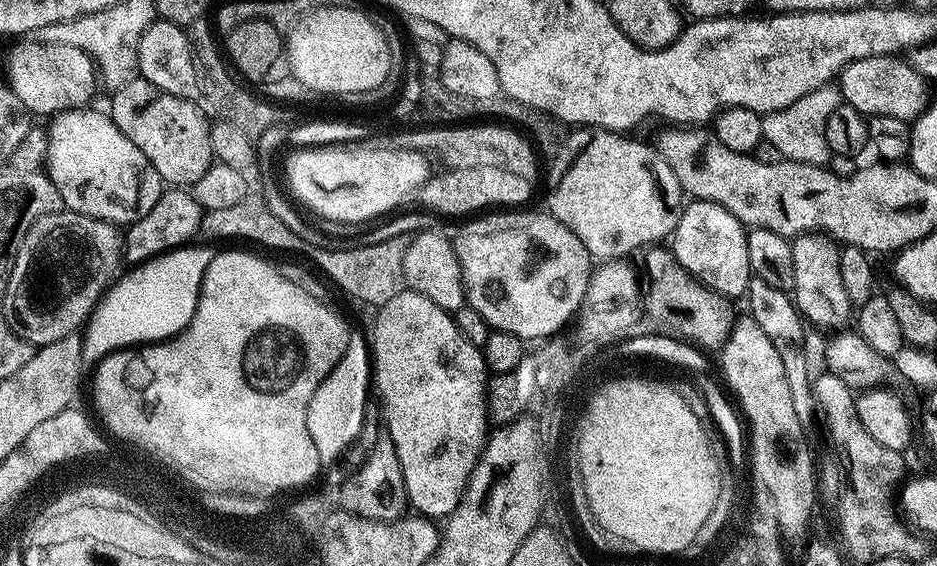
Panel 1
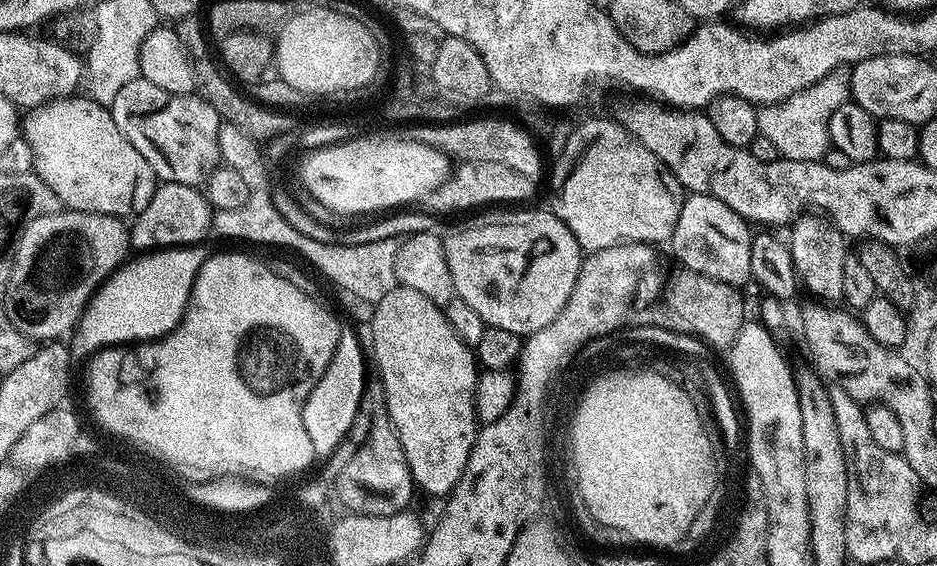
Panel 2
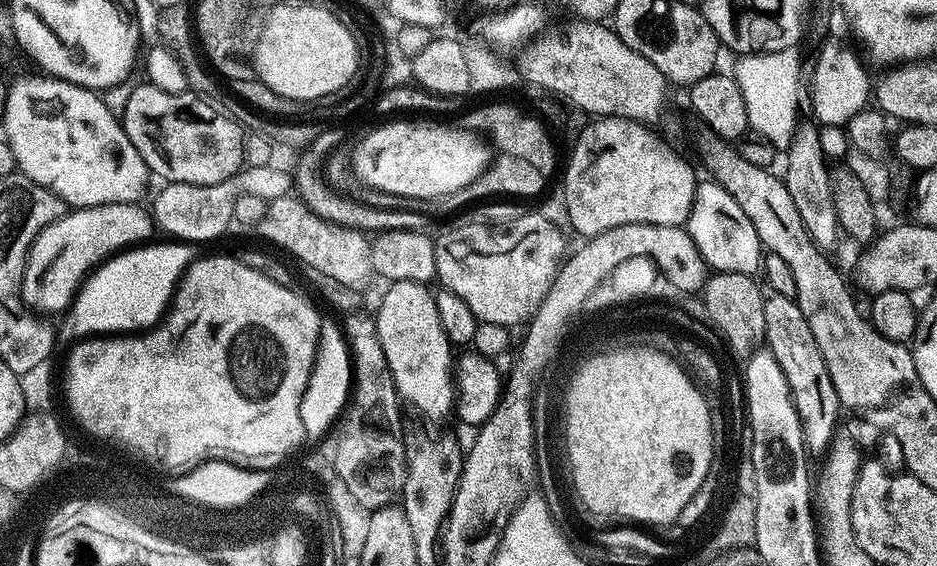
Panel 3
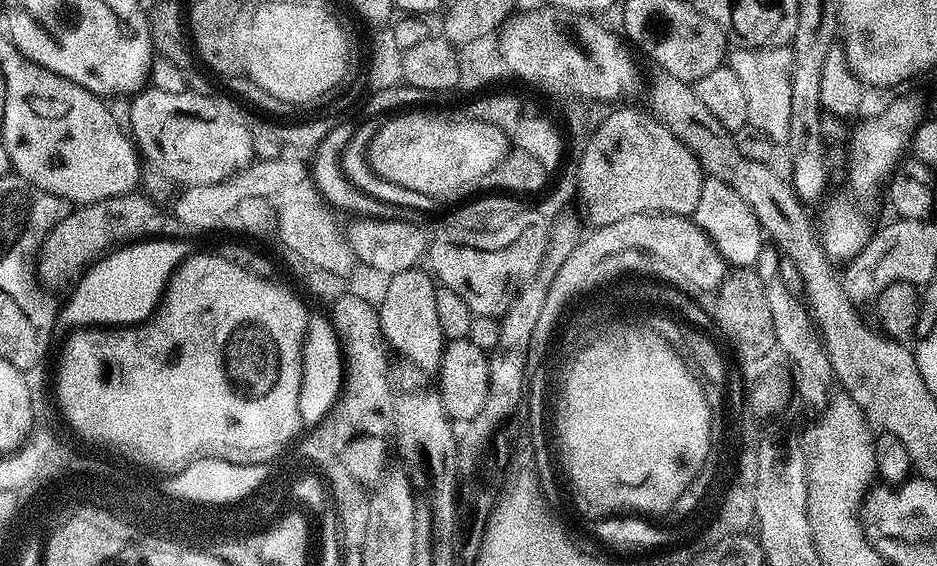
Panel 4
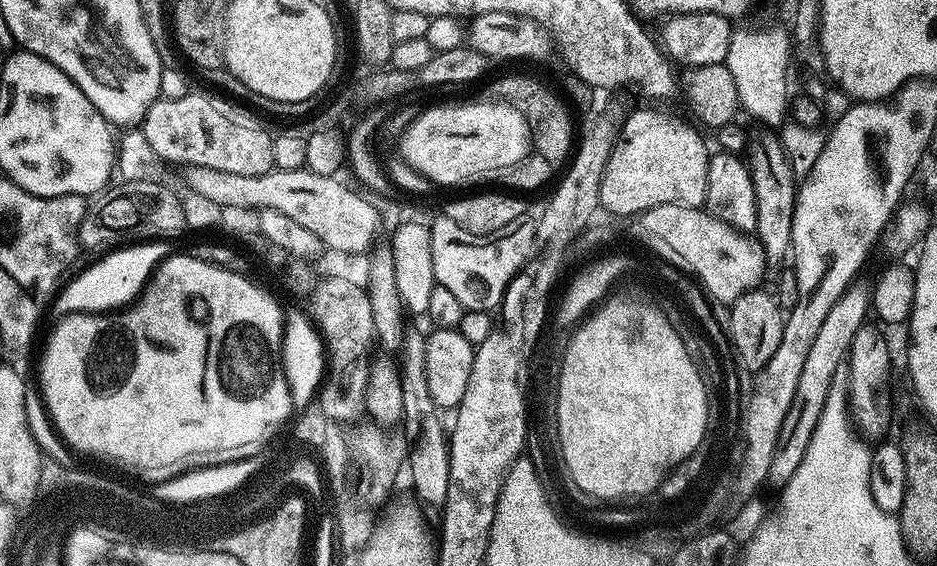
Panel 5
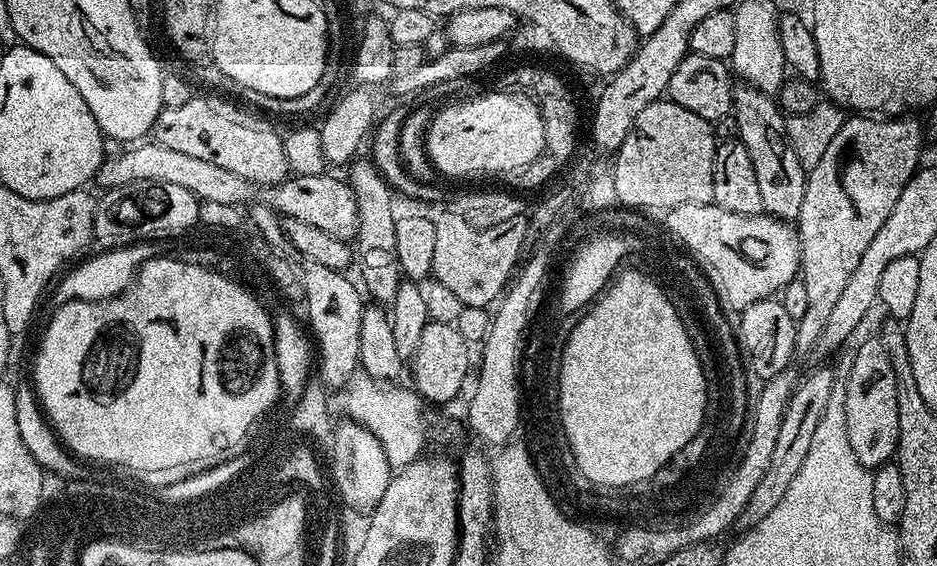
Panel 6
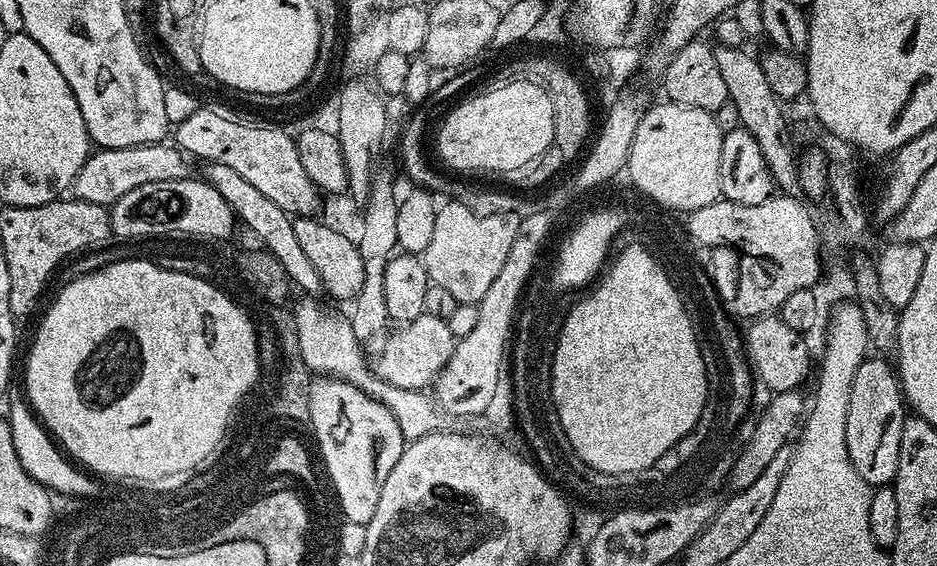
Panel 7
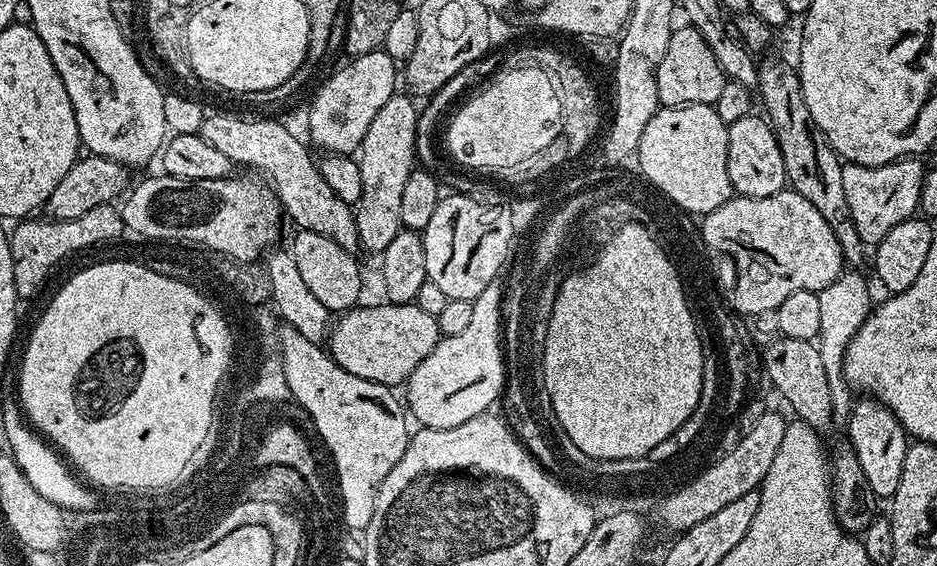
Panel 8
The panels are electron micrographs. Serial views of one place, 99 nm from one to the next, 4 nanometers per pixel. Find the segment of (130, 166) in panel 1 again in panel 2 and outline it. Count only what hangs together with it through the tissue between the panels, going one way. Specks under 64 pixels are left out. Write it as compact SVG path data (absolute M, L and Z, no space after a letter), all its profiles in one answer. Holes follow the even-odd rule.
M76 94L71 98L57 98L41 104L38 110L27 113L22 120L22 139L32 151L34 171L40 181L54 194L58 194L61 205L73 212L93 212L107 216L131 217L145 210L158 185L156 171L134 150L132 143L118 130L111 111L91 98Z

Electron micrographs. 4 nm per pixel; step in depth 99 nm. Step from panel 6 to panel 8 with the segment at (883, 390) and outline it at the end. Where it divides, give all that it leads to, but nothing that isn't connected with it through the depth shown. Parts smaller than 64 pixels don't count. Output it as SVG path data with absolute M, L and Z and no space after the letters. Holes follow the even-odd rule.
M875 398L857 399L849 411L846 423L848 442L858 455L859 465L866 475L873 497L891 499L898 490L899 479L902 478L902 462L905 461L908 445L904 428L894 418L893 412Z

